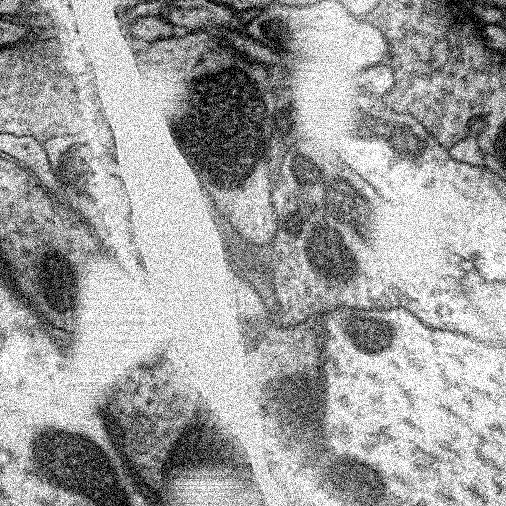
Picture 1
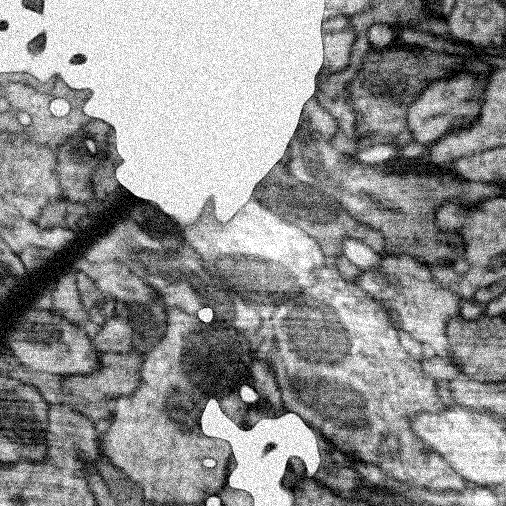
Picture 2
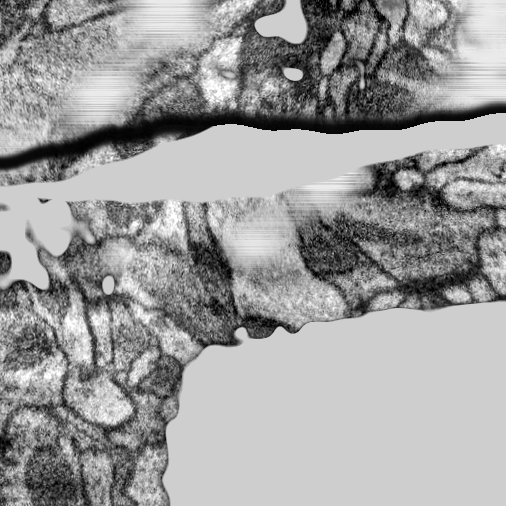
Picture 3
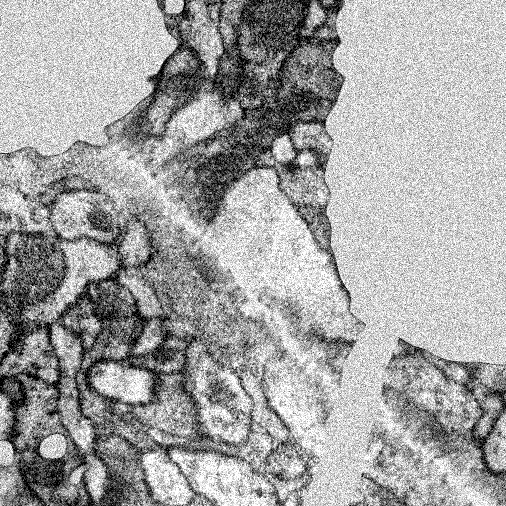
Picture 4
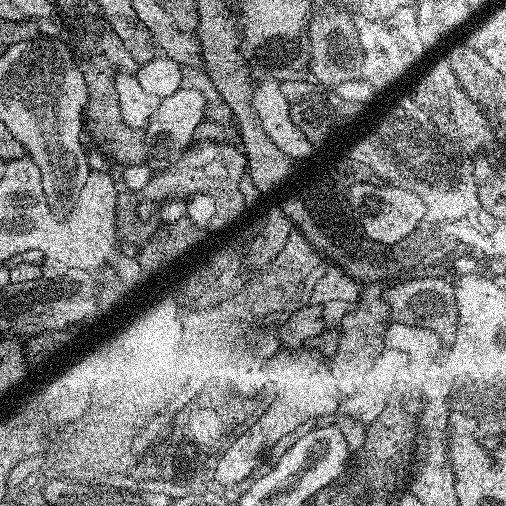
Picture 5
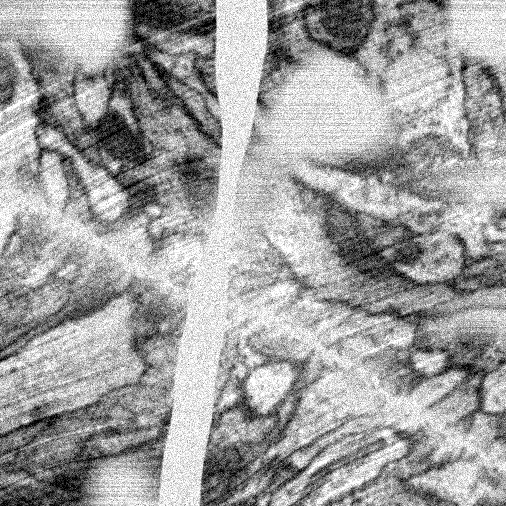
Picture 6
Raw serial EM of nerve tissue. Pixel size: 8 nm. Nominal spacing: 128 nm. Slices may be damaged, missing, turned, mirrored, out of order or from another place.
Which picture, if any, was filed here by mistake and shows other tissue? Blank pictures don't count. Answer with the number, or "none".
1

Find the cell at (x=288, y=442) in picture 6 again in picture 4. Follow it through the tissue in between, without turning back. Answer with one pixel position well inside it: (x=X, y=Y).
(x=231, y=484)

